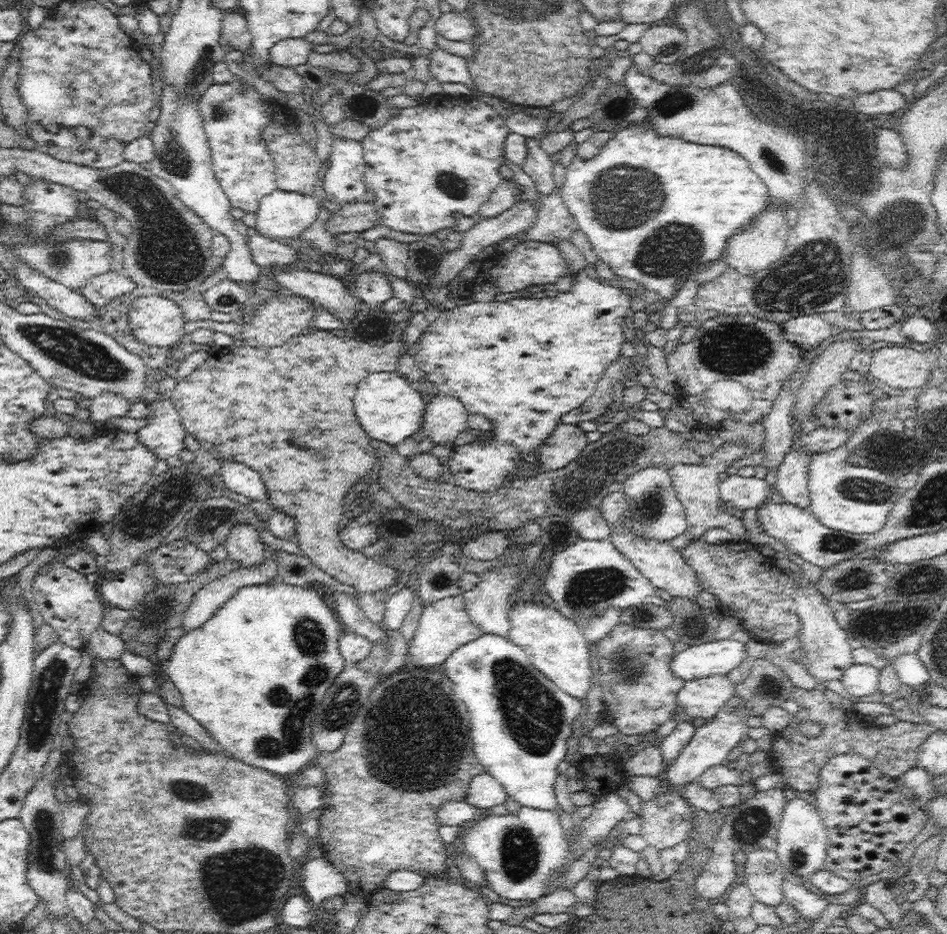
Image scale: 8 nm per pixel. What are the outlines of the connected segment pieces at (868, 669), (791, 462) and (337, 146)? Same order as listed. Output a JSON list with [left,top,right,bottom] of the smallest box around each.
[[840,664,880,696],[775,445,816,509],[323,139,367,204]]

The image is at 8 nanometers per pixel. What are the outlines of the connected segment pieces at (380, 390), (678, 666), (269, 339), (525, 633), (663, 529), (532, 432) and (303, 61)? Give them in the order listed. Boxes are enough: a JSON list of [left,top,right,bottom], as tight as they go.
[[354,371,427,446],[670,639,751,681],[240,291,318,347],[509,602,592,698],[621,466,687,542],[414,270,633,493],[269,38,313,68]]

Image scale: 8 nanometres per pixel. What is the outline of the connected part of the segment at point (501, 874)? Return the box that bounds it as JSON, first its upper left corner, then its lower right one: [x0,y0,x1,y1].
[460,806,575,900]

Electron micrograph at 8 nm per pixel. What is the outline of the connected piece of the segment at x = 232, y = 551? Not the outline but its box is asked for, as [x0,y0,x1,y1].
[223,524,269,567]

